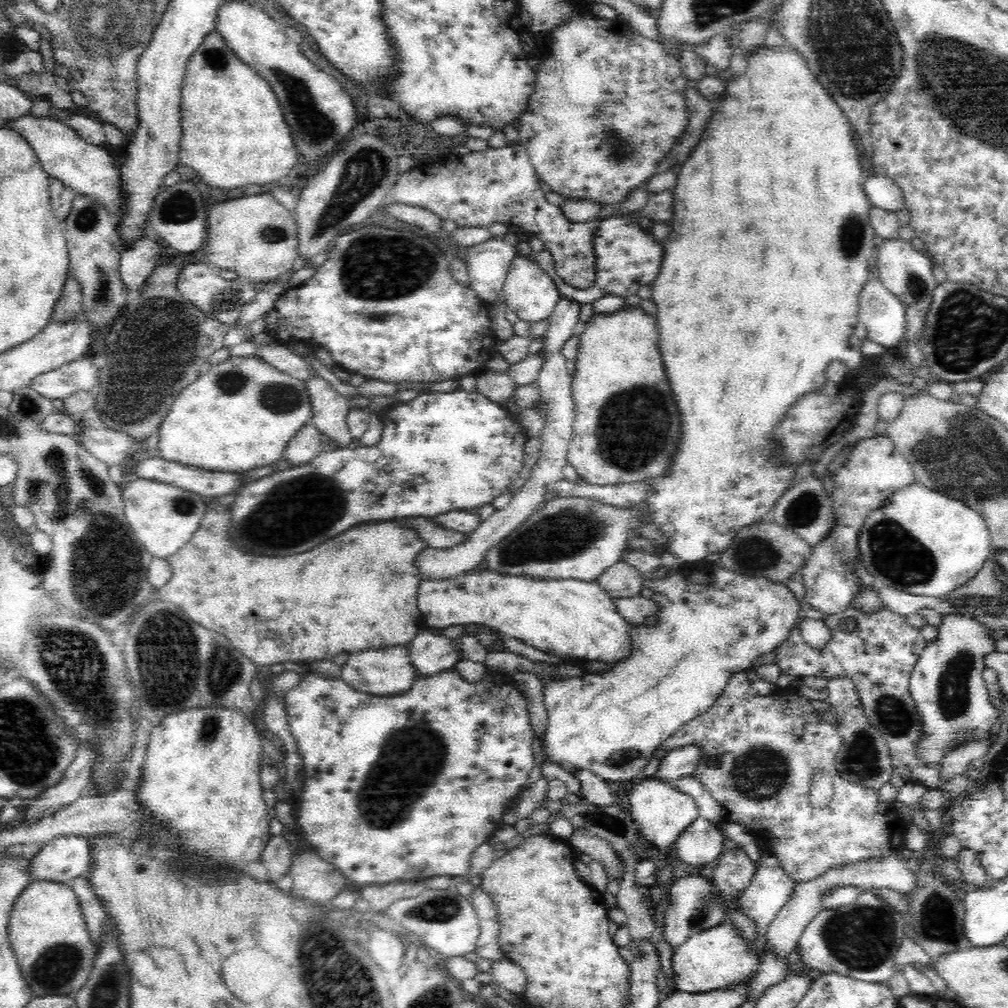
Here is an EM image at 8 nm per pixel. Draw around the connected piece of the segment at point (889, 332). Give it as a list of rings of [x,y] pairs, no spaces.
[[[879,279],[869,280],[858,298],[858,320],[867,327],[867,338],[886,349],[896,347],[906,334],[905,306]]]

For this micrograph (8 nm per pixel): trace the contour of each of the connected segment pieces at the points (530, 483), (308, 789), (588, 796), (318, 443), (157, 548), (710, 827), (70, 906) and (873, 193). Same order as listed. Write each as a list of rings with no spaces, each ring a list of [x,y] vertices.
[[[560,297],[548,324],[547,332],[544,336],[543,352],[545,352],[544,364],[537,376],[536,384],[539,386],[540,399],[546,405],[547,422],[543,429],[542,446],[540,457],[531,470],[530,478],[513,495],[511,501],[500,510],[495,510],[491,516],[480,523],[480,526],[474,532],[471,532],[464,542],[450,548],[424,548],[415,565],[417,566],[420,580],[448,580],[454,576],[462,576],[474,568],[478,568],[482,560],[485,559],[490,548],[498,542],[502,542],[506,536],[512,534],[514,529],[522,526],[536,510],[545,504],[550,497],[547,485],[564,479],[562,468],[568,464],[567,456],[572,440],[572,430],[574,430],[575,406],[572,398],[573,377],[568,373],[566,367],[566,357],[562,355],[562,346],[568,342],[570,336],[575,336],[574,326],[579,318],[580,303],[566,297]]]
[[[448,669],[432,676],[418,677],[408,692],[380,697],[353,690],[341,678],[328,679],[308,672],[296,688],[285,694],[285,707],[288,724],[302,759],[304,782],[299,795],[290,798],[299,829],[295,833],[283,831],[282,835],[292,847],[298,846],[298,840],[303,840],[305,846],[315,850],[323,861],[335,866],[346,877],[350,888],[356,891],[370,884],[385,885],[391,881],[406,879],[424,880],[436,875],[468,878],[469,864],[475,850],[489,842],[495,829],[501,827],[502,815],[516,801],[518,792],[528,782],[532,768],[539,761],[528,705],[519,688],[502,673],[487,674],[486,678],[474,683],[462,679],[457,670]]]
[[[577,768],[579,772],[573,774],[581,782],[581,794],[583,802],[599,806],[612,806],[614,804],[615,788],[604,779],[596,776],[591,770]]]
[[[310,422],[308,427],[300,430],[300,433],[292,438],[284,452],[283,459],[292,467],[309,464],[322,451],[324,438],[325,436]]]
[[[132,477],[125,481],[122,490],[126,520],[153,558],[176,555],[190,542],[206,514],[207,503],[202,497],[164,482]]]
[[[698,816],[676,840],[674,844],[678,858],[692,864],[704,867],[714,860],[720,859],[724,849],[724,835],[719,825]]]
[[[32,880],[14,903],[9,940],[33,996],[75,994],[88,981],[96,956],[76,893],[63,882]]]
[[[873,173],[863,189],[872,207],[895,212],[904,208],[902,189],[889,176]]]

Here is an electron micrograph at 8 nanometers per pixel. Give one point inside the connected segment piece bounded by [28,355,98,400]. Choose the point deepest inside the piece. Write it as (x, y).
(81, 374)

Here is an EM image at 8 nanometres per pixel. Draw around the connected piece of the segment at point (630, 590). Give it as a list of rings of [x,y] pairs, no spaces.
[[[622,561],[606,568],[606,572],[597,578],[600,586],[604,587],[613,599],[640,595],[644,580],[634,566]]]

